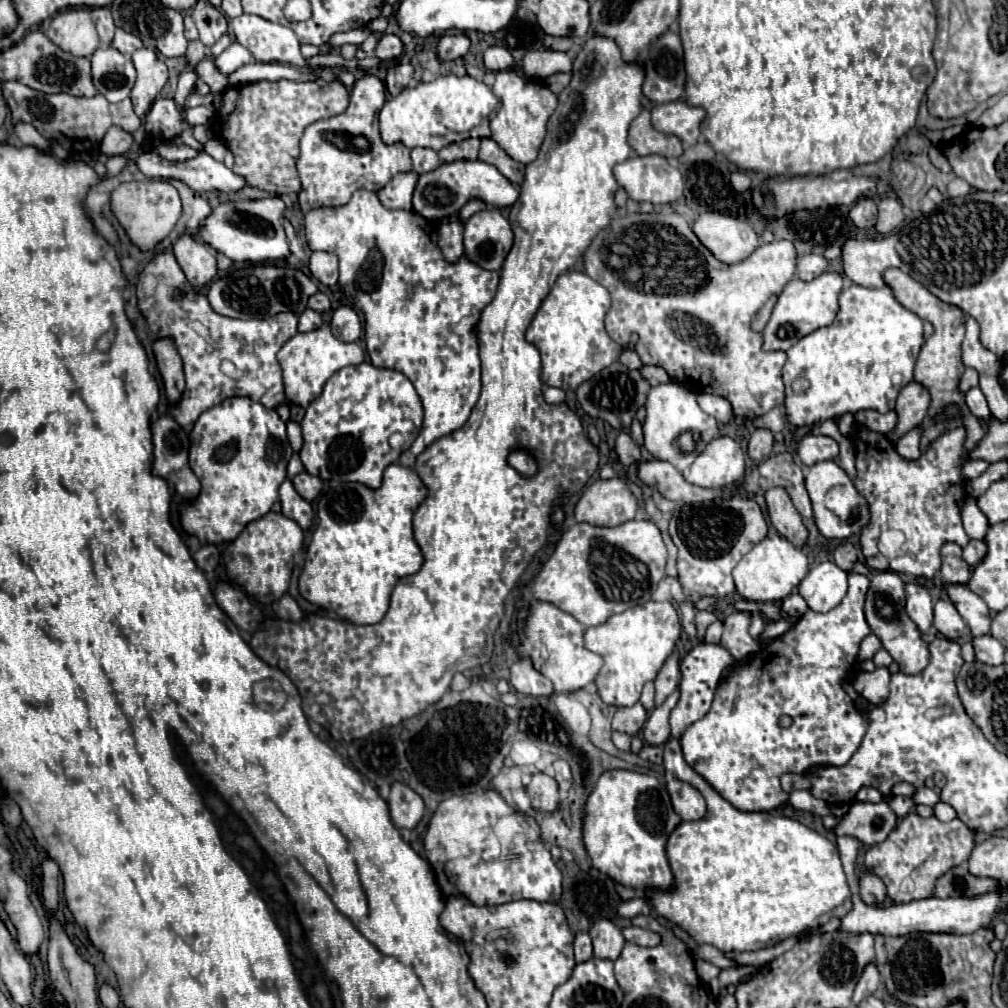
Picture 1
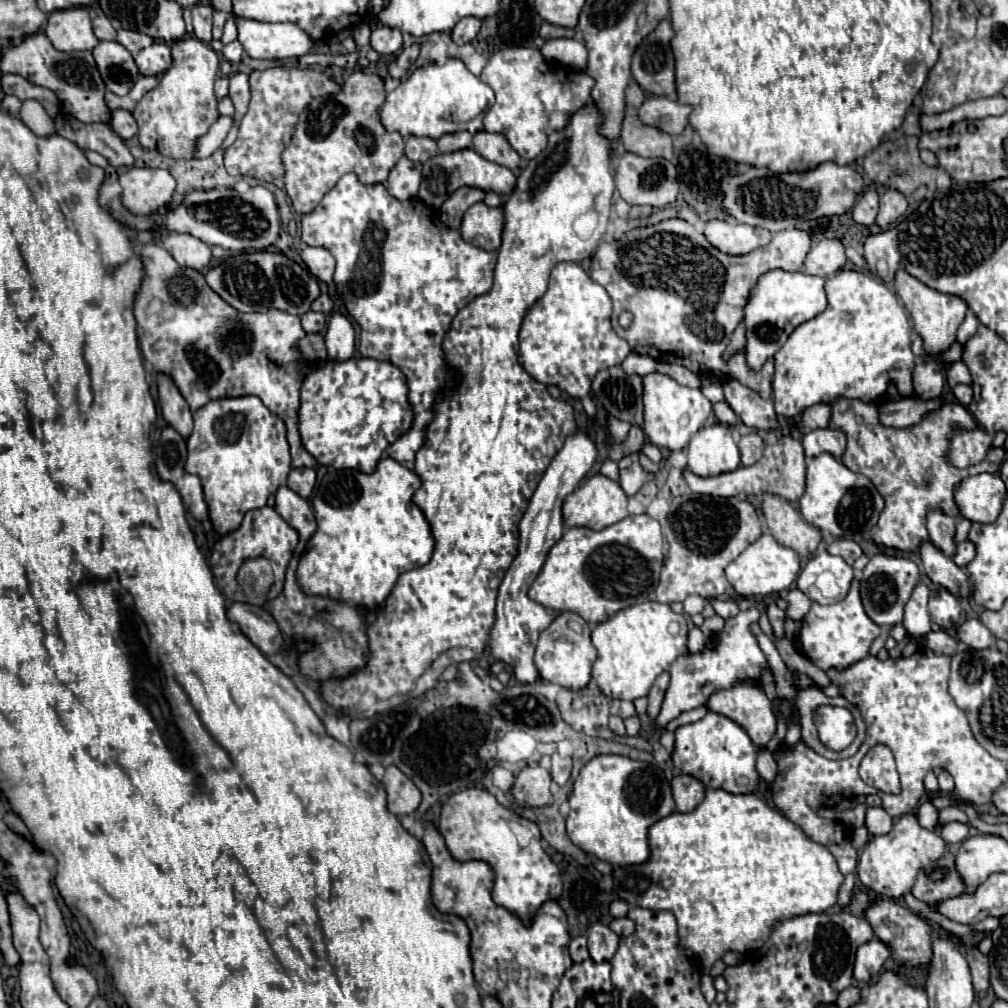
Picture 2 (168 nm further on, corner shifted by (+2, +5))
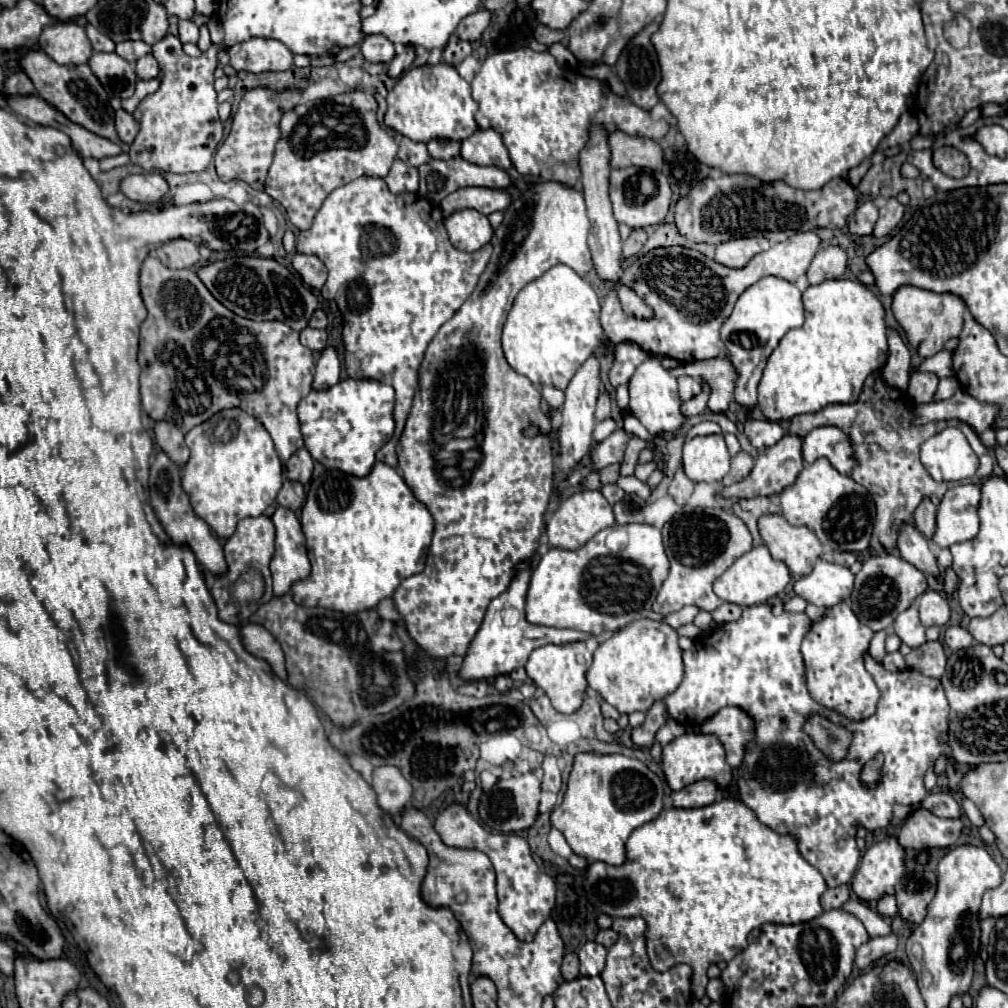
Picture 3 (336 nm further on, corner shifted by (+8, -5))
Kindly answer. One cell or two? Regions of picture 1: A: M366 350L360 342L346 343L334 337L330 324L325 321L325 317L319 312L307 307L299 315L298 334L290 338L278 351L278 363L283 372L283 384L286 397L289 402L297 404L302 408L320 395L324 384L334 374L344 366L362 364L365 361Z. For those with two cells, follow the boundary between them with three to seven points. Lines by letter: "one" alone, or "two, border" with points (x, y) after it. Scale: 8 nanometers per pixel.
A: two, border (325, 321), (309, 331), (298, 331)

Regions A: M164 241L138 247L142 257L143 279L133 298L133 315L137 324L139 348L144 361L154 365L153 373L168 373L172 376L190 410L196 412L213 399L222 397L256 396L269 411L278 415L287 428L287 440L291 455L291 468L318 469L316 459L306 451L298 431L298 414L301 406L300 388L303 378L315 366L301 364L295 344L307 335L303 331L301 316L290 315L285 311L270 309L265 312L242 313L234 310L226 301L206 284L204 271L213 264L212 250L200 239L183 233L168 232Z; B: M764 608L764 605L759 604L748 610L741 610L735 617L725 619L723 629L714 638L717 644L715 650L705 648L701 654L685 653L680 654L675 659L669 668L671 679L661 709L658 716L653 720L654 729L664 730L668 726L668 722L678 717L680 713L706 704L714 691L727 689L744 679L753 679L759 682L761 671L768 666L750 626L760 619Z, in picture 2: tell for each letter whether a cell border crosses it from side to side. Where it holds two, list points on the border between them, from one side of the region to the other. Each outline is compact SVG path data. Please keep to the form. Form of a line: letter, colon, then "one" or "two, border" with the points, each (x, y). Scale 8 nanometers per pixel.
A: two, border (159, 241), (179, 264), (190, 266), (203, 272)
B: one

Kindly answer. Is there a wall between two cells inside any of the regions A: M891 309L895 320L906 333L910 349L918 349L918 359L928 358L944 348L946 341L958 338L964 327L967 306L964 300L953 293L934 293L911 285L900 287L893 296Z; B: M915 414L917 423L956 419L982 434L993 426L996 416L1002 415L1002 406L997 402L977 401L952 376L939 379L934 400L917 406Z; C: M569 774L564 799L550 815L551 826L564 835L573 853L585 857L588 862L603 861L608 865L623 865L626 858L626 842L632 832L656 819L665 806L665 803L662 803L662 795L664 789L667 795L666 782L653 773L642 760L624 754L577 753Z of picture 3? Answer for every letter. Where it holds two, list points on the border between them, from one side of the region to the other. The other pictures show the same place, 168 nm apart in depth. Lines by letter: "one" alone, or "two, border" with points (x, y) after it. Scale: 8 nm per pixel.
A: one
B: two, border (960, 389), (957, 389), (944, 400), (932, 400)
C: one

